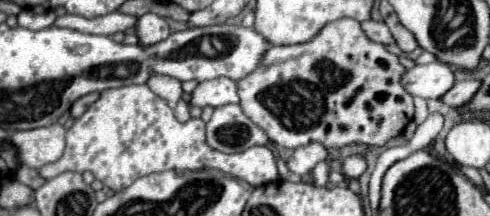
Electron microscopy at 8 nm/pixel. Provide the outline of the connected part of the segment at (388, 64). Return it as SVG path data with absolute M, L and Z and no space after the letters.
M340 18L334 22L328 22L312 40L304 42L304 44L294 44L294 46L270 46L266 50L266 54L262 56L258 68L254 72L250 72L248 76L244 76L242 80L238 80L238 96L240 96L240 106L244 110L244 114L256 122L266 134L268 138L284 148L300 148L306 146L308 142L320 142L326 148L342 148L348 144L364 144L364 146L382 146L386 144L390 138L396 138L404 132L404 126L412 120L414 114L414 104L412 104L412 96L400 86L400 74L404 74L404 66L398 62L398 58L394 54L390 54L382 44L376 44L372 40L366 38L366 34L360 30L360 22L352 20L352 18Z

